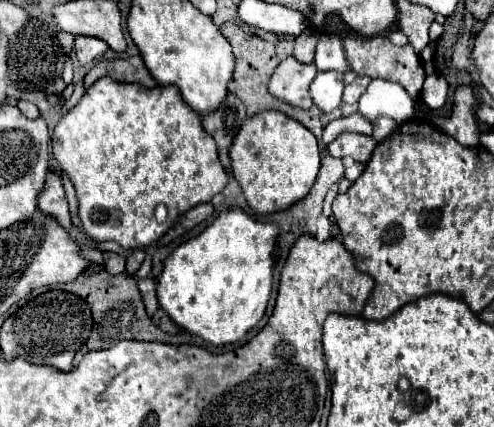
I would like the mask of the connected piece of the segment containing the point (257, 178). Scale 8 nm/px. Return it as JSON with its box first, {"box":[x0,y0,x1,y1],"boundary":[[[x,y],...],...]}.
{"box":[230,110,320,214],"boundary":[[[272,110],[272,112],[262,112],[262,114],[254,114],[250,116],[244,124],[242,130],[238,130],[232,146],[230,146],[230,164],[232,164],[232,174],[236,178],[236,182],[242,186],[242,192],[250,204],[250,208],[256,214],[272,214],[272,212],[280,212],[284,208],[288,208],[290,204],[302,200],[318,174],[320,168],[320,150],[316,144],[314,134],[304,128],[298,120]]]}

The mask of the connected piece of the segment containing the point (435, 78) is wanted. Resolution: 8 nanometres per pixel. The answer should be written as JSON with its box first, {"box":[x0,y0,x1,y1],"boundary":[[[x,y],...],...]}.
{"box":[422,74,448,110],"boundary":[[[432,74],[426,78],[424,82],[424,88],[422,88],[422,100],[428,108],[436,110],[436,108],[442,108],[444,102],[446,102],[446,96],[448,96],[448,84],[442,76],[438,74]]]}

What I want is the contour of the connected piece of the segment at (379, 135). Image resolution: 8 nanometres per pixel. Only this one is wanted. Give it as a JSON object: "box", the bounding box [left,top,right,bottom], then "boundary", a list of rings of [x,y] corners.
{"box":[372,118,398,142],"boundary":[[[376,118],[376,120],[374,120],[374,134],[372,134],[372,136],[380,142],[380,140],[384,140],[386,136],[390,136],[396,126],[398,126],[398,124],[396,124],[392,118]]]}

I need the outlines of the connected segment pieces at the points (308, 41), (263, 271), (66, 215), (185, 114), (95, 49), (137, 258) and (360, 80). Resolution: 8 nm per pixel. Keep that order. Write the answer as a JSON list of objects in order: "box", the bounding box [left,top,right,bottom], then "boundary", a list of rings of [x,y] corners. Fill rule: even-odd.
[{"box":[294,32,318,64],"boundary":[[[304,32],[296,38],[294,46],[294,58],[298,58],[302,64],[312,64],[314,62],[314,50],[318,44],[318,36],[314,32]]]},{"box":[158,208,278,346],"boundary":[[[228,208],[220,212],[214,222],[196,238],[180,244],[164,264],[164,270],[158,278],[158,300],[160,308],[184,330],[200,336],[202,340],[222,346],[236,342],[252,330],[266,312],[272,280],[274,280],[274,250],[276,250],[278,226],[254,220],[242,208]]]},{"box":[38,172,70,230],"boundary":[[[48,172],[46,176],[46,186],[42,190],[42,194],[38,196],[38,208],[46,214],[52,214],[58,218],[58,222],[70,230],[70,212],[68,212],[68,200],[64,196],[64,188],[60,178],[54,172]]]},{"box":[52,78,228,248],"boundary":[[[100,78],[88,88],[84,98],[56,124],[52,134],[52,152],[60,168],[70,176],[80,202],[80,220],[84,230],[104,242],[114,240],[122,248],[146,248],[154,244],[186,210],[210,202],[214,194],[228,184],[228,172],[218,162],[214,138],[202,130],[198,114],[184,104],[176,86],[144,88],[112,78]],[[166,204],[168,218],[156,222],[154,208]]]},{"box":[74,36,108,66],"boundary":[[[76,36],[74,40],[74,52],[82,66],[98,60],[106,50],[108,50],[108,44],[94,36]]]},{"box":[126,250,144,276],"boundary":[[[134,250],[134,252],[128,256],[128,260],[126,260],[126,272],[128,272],[130,276],[134,276],[134,274],[138,272],[138,268],[140,268],[142,260],[144,260],[144,250]]]},{"box":[342,76,370,104],"boundary":[[[358,76],[352,84],[346,84],[342,102],[346,102],[346,104],[354,104],[354,102],[358,102],[360,94],[366,90],[368,84],[370,84],[370,78],[368,78],[368,76]]]}]

